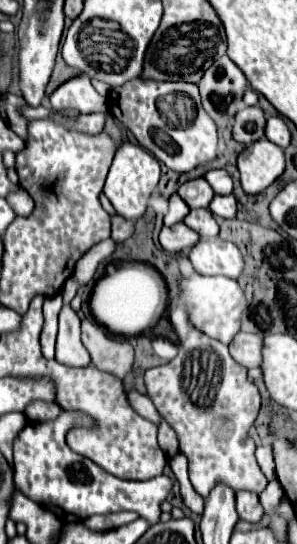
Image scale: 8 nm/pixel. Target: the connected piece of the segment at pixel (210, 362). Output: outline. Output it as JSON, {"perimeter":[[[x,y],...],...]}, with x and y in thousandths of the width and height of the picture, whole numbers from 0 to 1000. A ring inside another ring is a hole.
{"perimeter":[[[640,597],[626,631],[606,631],[606,634],[620,642],[606,642],[599,656],[586,656],[559,671],[498,678],[485,686],[485,700],[492,700],[498,730],[525,744],[532,759],[579,781],[579,789],[599,800],[606,829],[633,840],[633,851],[640,851],[640,884],[646,884],[653,899],[680,914],[694,914],[734,884],[754,884],[754,888],[781,892],[795,903],[828,899],[828,903],[882,906],[902,881],[889,877],[889,869],[875,866],[875,858],[855,844],[855,811],[835,807],[835,789],[848,785],[848,778],[869,763],[869,752],[875,752],[869,711],[835,697],[835,678],[801,671],[781,660],[768,634],[747,634],[741,627],[700,619],[653,597]]]}

